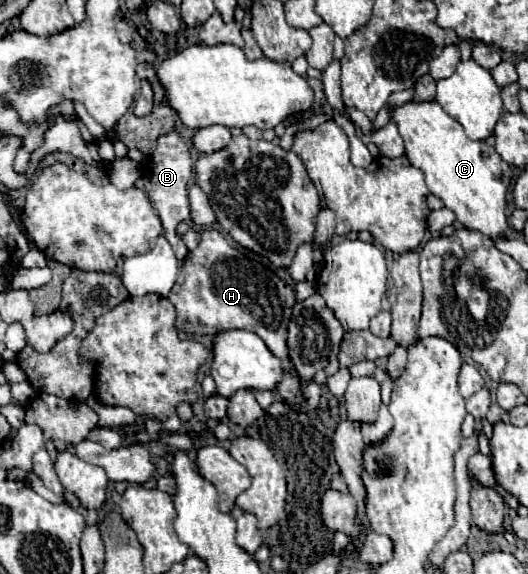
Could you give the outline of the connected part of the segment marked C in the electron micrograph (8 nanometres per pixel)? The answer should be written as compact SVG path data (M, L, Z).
M408 101L406 105L392 109L390 115L404 139L408 161L422 169L430 193L454 211L456 221L470 231L488 235L494 241L506 239L506 231L510 231L506 217L506 191L512 183L512 169L508 163L502 163L494 147L484 141L468 139L462 125L446 115L436 101Z

